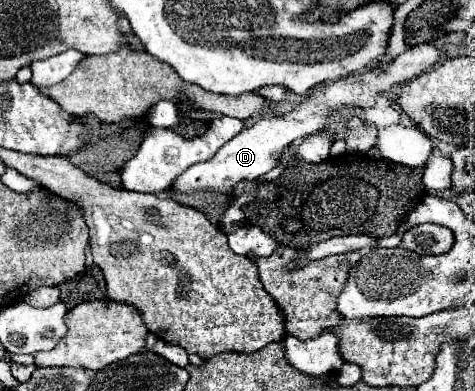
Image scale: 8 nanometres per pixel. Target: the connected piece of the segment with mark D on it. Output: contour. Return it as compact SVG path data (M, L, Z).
M417 44L417 46L411 46L407 52L403 52L401 56L395 56L391 62L387 62L389 64L387 68L383 68L379 62L377 66L373 66L365 72L351 74L347 78L323 84L321 88L311 92L295 110L281 114L281 116L267 116L267 118L255 122L253 126L243 128L243 132L237 134L231 142L227 142L227 146L223 146L211 160L199 162L199 164L191 166L187 172L183 172L181 176L177 176L177 180L173 182L173 188L179 192L195 192L195 190L227 192L239 180L261 178L277 166L279 152L283 152L291 142L295 142L297 138L307 138L307 136L321 132L327 126L331 112L337 112L341 108L371 108L371 106L375 106L375 98L379 94L389 92L393 86L405 84L405 82L417 78L419 74L431 70L435 66L435 62L439 62L439 58L441 58L441 54L439 54L437 46Z

